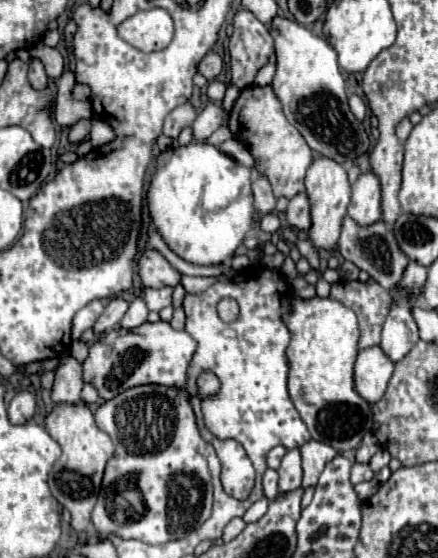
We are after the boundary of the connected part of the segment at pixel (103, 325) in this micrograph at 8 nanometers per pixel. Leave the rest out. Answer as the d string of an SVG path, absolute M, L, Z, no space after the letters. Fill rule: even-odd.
M112 299L112 301L108 303L108 307L104 309L104 313L98 317L98 321L96 321L96 325L94 325L94 333L100 335L100 333L104 333L104 331L110 331L116 323L120 323L120 319L122 319L124 313L126 313L126 309L128 309L128 303L126 303L126 301L122 301L122 299Z

